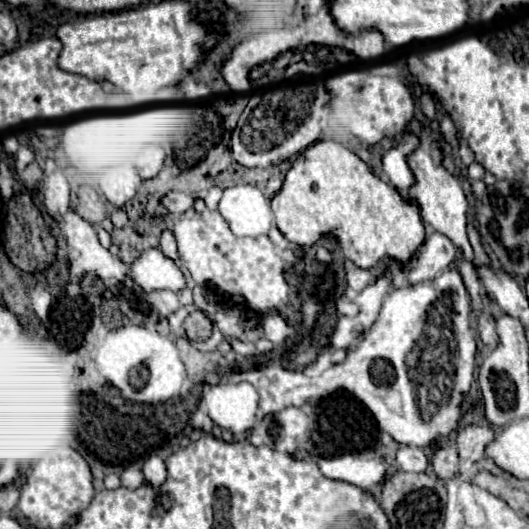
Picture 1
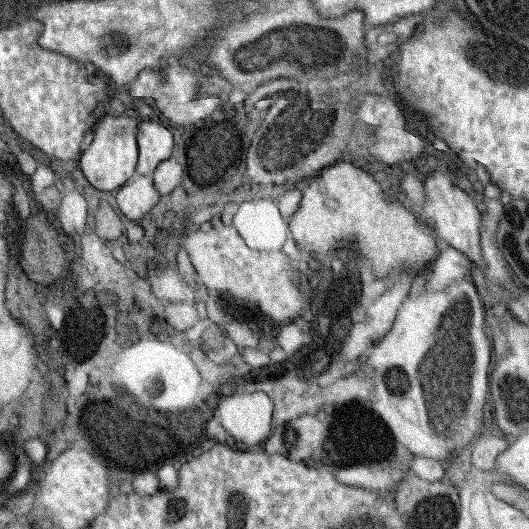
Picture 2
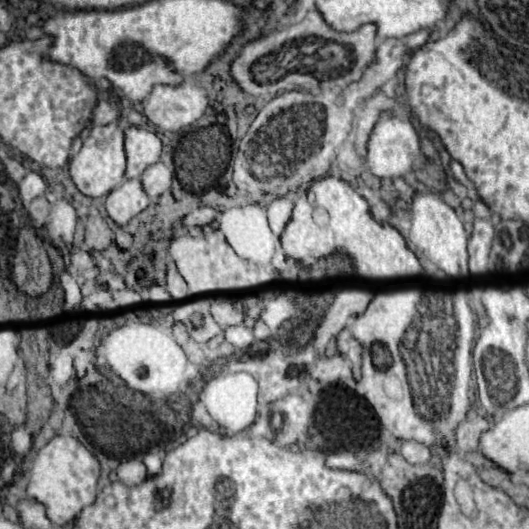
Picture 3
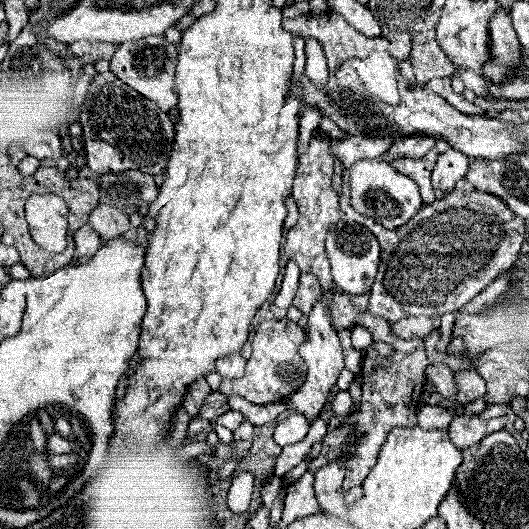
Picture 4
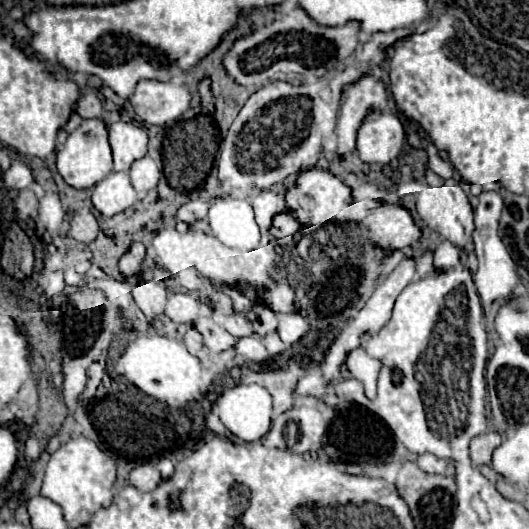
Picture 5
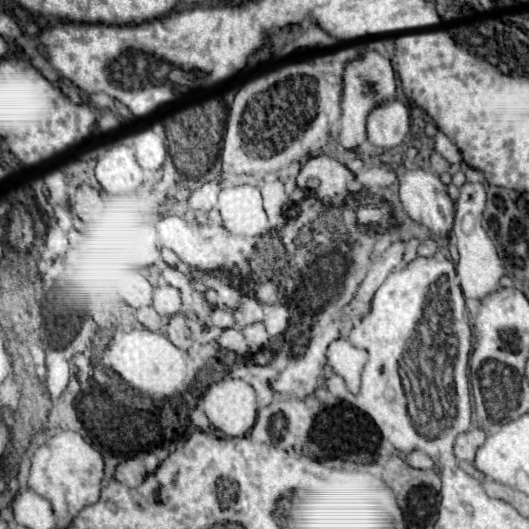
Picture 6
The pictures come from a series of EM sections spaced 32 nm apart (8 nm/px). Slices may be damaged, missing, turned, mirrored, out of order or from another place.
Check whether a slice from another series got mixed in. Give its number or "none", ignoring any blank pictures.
4

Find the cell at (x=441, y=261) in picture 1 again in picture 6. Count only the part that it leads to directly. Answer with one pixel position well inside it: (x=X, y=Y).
(x=429, y=247)

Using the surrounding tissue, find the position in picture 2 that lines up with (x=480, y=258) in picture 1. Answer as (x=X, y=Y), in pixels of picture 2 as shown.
(x=496, y=272)

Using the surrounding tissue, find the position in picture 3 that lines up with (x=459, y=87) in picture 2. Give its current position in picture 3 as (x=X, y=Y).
(x=474, y=101)

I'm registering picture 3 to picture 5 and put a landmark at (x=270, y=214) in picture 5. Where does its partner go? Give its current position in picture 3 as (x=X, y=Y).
(x=284, y=225)

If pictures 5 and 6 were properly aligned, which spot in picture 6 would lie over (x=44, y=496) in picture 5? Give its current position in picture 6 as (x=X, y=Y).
(x=29, y=492)

